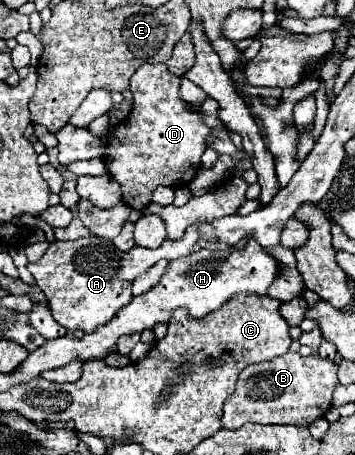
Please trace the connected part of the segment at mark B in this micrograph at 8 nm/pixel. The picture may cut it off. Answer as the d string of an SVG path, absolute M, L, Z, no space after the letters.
M286 352L278 358L272 358L270 362L260 362L244 368L240 372L234 394L224 404L224 416L222 424L228 430L238 430L240 426L254 422L254 424L294 424L294 426L310 426L316 418L324 416L332 408L332 394L338 384L336 378L338 364L324 360L320 356L300 356L298 352Z

